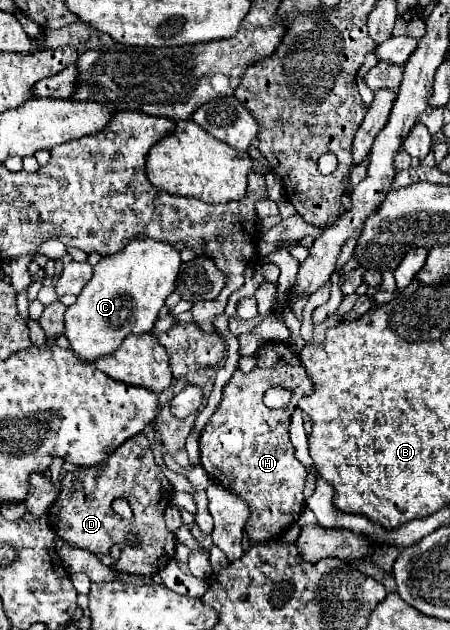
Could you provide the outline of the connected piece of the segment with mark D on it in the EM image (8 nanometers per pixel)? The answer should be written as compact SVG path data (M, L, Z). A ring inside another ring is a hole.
M139 434L133 436L133 440L121 444L121 448L117 448L117 452L113 452L113 456L105 460L105 464L97 464L97 468L79 468L75 472L65 474L65 478L61 480L61 492L47 512L47 520L53 532L71 546L87 548L99 554L109 554L109 548L117 544L121 548L121 554L125 554L125 560L117 564L121 572L153 576L163 566L167 566L167 562L173 560L175 556L177 540L163 520L163 512L171 496L173 496L171 482L165 478L163 470L155 464L151 444L143 434ZM75 480L83 482L81 492L73 490ZM115 498L129 500L133 520L127 522L113 512L111 502ZM129 530L141 536L141 544L137 548L125 546L127 542L123 538Z

